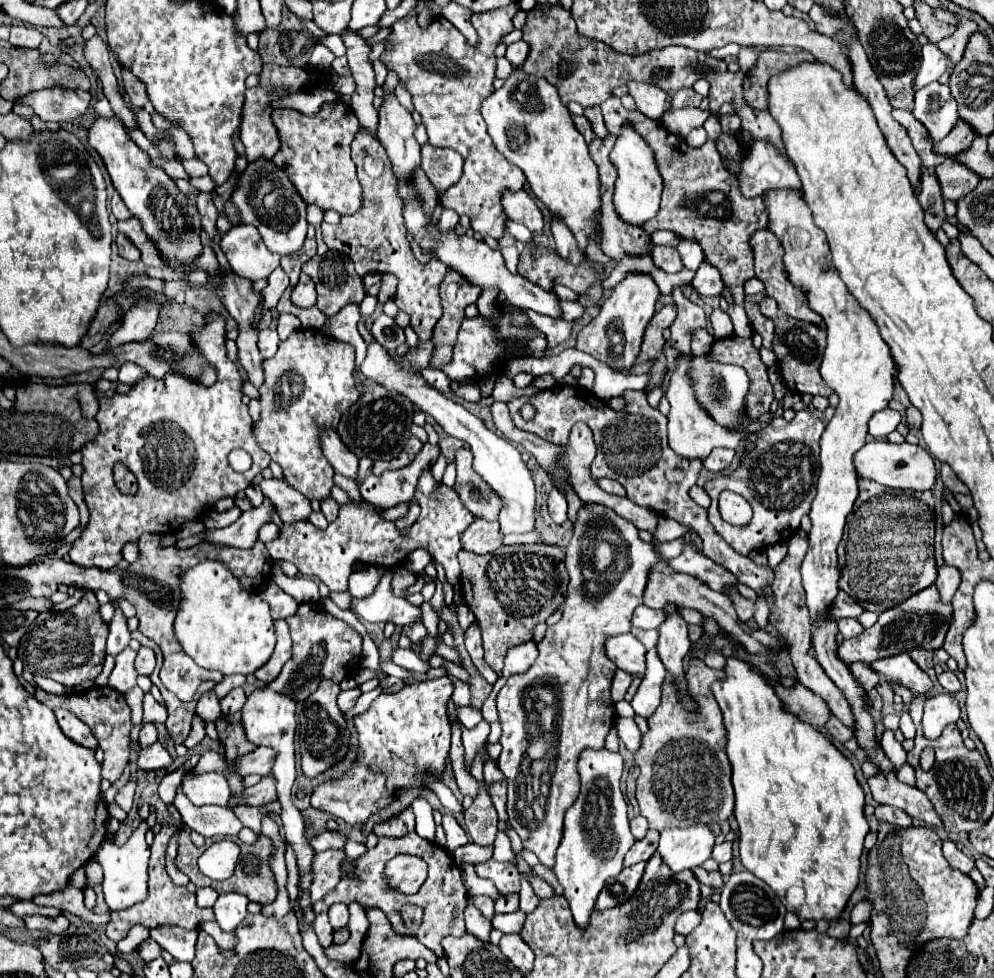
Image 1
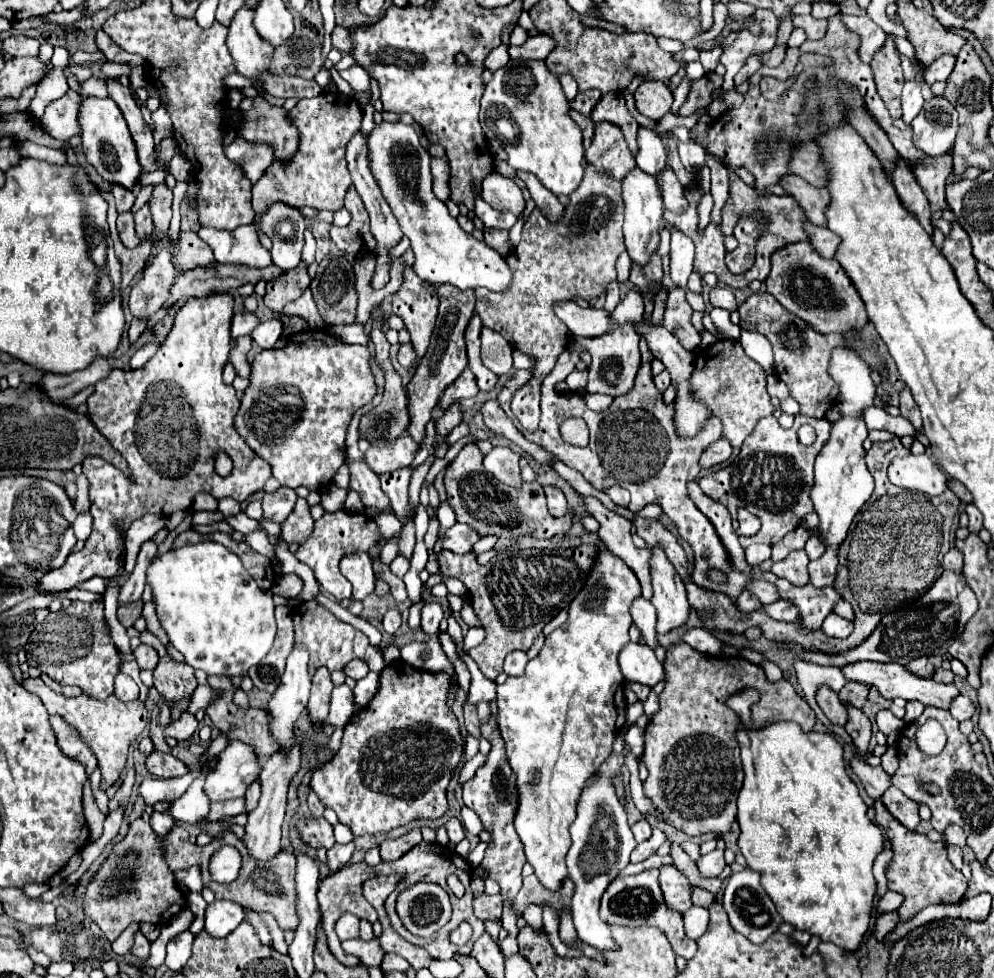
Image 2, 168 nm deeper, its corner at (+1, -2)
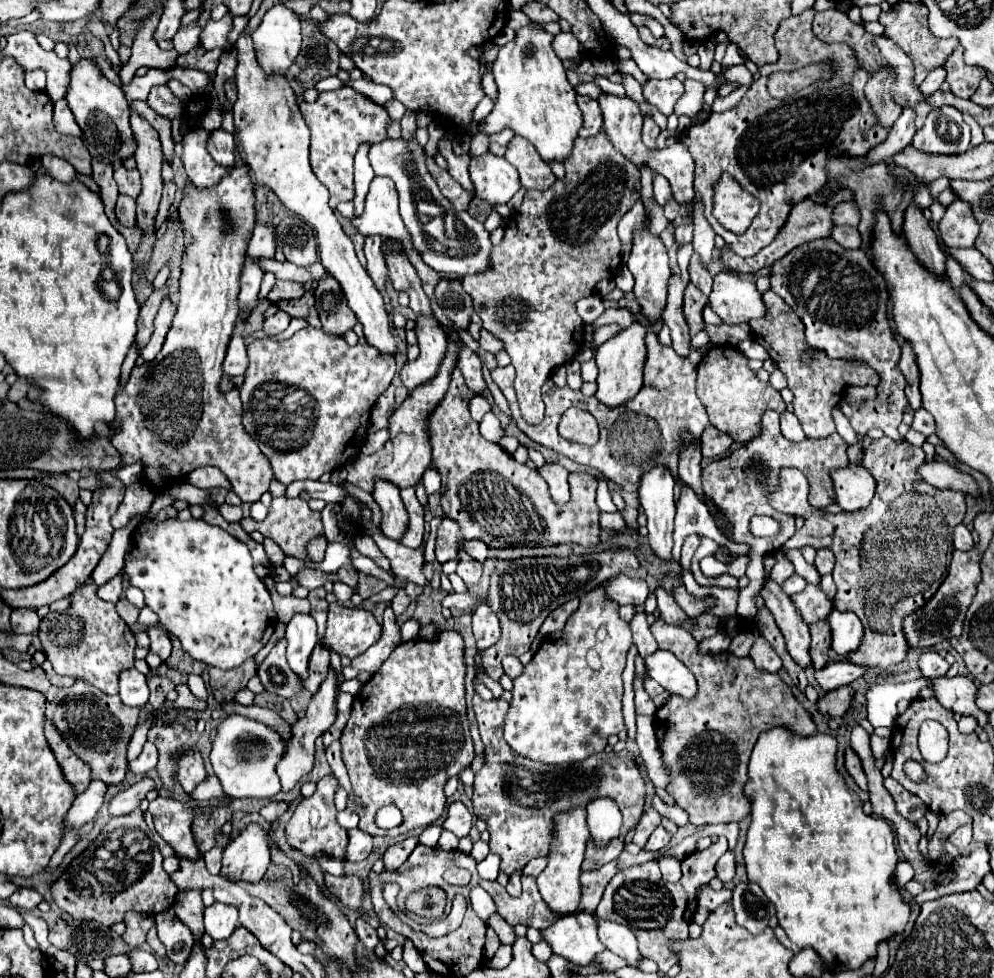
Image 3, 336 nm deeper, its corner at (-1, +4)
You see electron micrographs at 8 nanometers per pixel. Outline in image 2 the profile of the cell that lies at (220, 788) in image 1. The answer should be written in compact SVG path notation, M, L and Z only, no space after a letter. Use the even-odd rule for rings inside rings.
M232 740L218 754L218 768L206 778L206 794L212 802L242 798L246 788L260 778L262 766L254 746Z

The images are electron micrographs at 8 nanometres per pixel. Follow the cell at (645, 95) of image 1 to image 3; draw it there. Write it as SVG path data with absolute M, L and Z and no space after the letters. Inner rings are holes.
M670 78L670 80L648 80L642 86L644 100L652 106L656 106L664 116L670 116L674 112L674 104L682 96L684 86L680 80Z

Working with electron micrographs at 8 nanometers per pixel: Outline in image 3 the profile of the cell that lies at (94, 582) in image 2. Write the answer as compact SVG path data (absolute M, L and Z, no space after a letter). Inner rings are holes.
M148 512L140 516L135 516L130 520L130 524L128 524L126 528L114 532L108 550L104 552L104 556L102 556L102 560L98 562L96 570L92 572L92 582L94 582L96 586L102 586L104 582L108 582L112 576L116 576L116 574L120 572L120 568L124 566L124 554L126 554L126 550L128 550L128 538L130 538L132 530L137 528L147 513Z

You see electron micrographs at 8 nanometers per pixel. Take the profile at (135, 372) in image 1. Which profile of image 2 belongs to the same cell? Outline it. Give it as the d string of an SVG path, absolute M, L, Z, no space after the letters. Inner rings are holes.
M150 342L150 344L144 344L132 358L130 358L130 368L142 368L156 352L158 352L160 344L158 342Z

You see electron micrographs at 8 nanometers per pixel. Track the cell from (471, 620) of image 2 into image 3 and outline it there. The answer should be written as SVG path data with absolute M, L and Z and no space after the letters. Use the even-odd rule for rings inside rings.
M460 548L460 556L458 556L458 558L460 558L460 562L458 562L456 574L464 580L466 586L478 584L480 578L482 578L482 562L478 562L478 560L470 558L468 554L464 554L462 548Z

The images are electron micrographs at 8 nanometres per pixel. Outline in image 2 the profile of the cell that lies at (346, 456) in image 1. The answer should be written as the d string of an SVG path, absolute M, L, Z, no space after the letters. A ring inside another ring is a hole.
M348 462L346 464L350 466L350 488L356 490L362 498L362 504L364 506L372 506L372 510L380 510L380 512L386 512L390 510L390 500L388 496L382 492L380 488L380 478L378 474L374 474L364 462Z

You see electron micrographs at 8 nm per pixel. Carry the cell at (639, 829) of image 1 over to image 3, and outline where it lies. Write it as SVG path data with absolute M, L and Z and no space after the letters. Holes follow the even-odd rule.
M648 810L648 812L644 812L644 816L640 818L640 822L638 822L638 826L636 826L636 832L634 832L634 838L632 838L632 842L634 844L638 844L640 848L646 844L646 840L648 840L648 836L656 830L656 826L660 824L660 814L656 812L656 810Z

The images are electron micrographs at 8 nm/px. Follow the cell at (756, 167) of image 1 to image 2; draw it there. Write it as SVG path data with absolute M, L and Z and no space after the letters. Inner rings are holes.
M786 176L780 184L788 194L802 202L802 208L814 226L826 228L826 208L830 204L830 192L826 188L816 188L800 176Z

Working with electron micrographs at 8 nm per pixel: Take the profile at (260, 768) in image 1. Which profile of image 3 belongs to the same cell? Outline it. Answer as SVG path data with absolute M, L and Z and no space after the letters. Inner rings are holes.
M144 776L140 782L136 782L134 786L122 790L118 796L112 798L110 804L110 816L124 816L130 814L134 808L140 806L140 802L146 798L146 794L150 790L156 790L156 782L148 776Z

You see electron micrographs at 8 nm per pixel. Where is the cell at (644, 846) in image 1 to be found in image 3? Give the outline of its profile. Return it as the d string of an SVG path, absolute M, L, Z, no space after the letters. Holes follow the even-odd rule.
M658 826L658 828L652 832L652 836L648 838L648 842L646 842L644 850L652 850L652 852L662 850L662 848L666 848L666 846L668 846L670 838L672 838L672 836L670 836L662 826Z

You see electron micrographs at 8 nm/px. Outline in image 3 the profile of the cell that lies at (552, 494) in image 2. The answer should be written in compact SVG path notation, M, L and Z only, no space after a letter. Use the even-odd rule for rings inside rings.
M546 464L540 470L542 478L548 482L550 496L556 504L566 504L570 500L570 490L568 490L568 472L560 464Z

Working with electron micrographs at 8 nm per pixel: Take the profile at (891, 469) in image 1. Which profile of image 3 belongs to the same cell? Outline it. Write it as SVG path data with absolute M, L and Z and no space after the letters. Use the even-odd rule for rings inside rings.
M940 460L924 462L920 466L920 476L924 478L924 482L928 482L934 488L940 488L940 490L950 488L950 490L960 490L964 494L978 496L974 478L966 472L960 472L956 466L948 462L940 462Z

